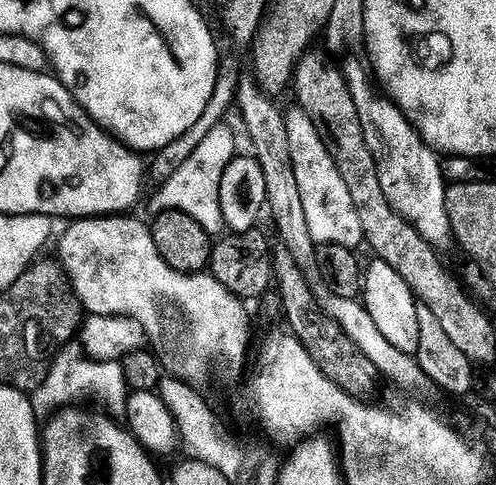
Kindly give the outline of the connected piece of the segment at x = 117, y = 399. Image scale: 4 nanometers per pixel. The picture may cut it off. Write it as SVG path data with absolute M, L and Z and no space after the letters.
M88 357L80 358L58 358L53 366L49 368L47 381L43 381L43 385L39 385L39 389L32 392L33 408L38 420L48 420L50 416L62 409L84 404L81 403L84 399L90 399L91 402L98 403L101 406L98 408L103 409L104 414L114 420L124 420L131 388L125 383L125 374L120 362L99 363L97 360Z

